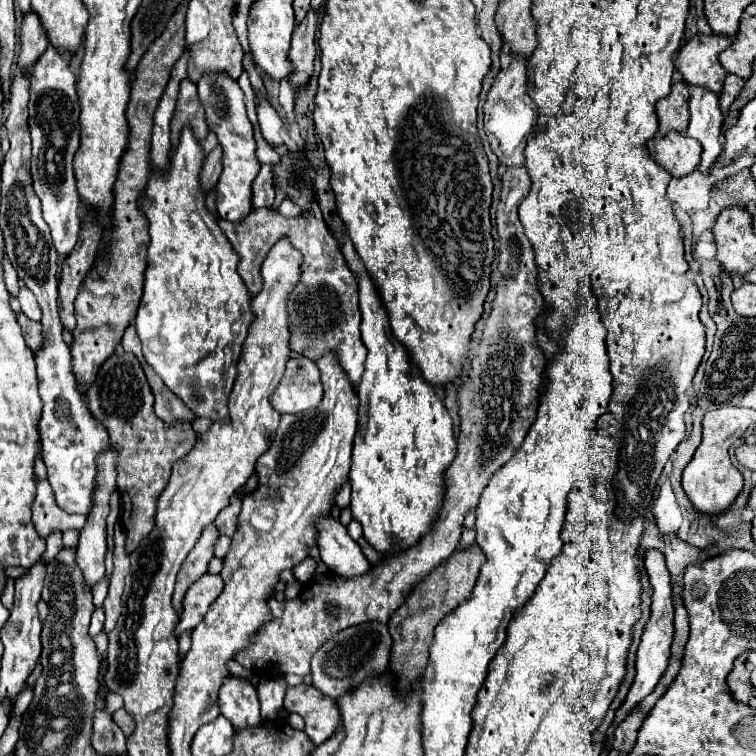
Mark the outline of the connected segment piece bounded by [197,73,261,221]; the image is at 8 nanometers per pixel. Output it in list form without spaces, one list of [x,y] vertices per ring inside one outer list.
[[[205,73],[199,83],[199,99],[205,109],[205,121],[211,131],[215,131],[219,145],[223,149],[223,171],[217,181],[217,211],[221,219],[235,221],[243,219],[251,211],[251,183],[259,173],[259,161],[255,157],[255,137],[253,125],[247,119],[245,95],[235,79],[227,73]]]

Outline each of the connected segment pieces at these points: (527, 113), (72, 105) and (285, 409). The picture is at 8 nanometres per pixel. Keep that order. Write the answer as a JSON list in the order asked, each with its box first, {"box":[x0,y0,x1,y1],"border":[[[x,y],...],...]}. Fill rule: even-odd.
[{"box":[485,57,537,167],"border":[[[517,57],[509,63],[507,69],[501,69],[495,77],[495,83],[487,95],[485,101],[485,133],[489,137],[491,149],[493,153],[499,157],[501,165],[505,167],[521,167],[525,163],[523,157],[523,149],[527,145],[527,135],[533,131],[535,119],[537,119],[537,111],[535,111],[535,103],[529,99],[527,95],[527,87],[525,87],[525,59]]]},{"box":[29,45,81,255],"border":[[[49,45],[31,69],[29,129],[33,139],[31,175],[37,197],[43,203],[43,219],[51,227],[53,245],[59,255],[69,255],[81,231],[81,199],[75,185],[73,157],[81,143],[79,131],[79,99],[75,91],[75,73],[67,59]]]},{"box":[271,357,323,413],"border":[[[293,357],[285,365],[281,383],[271,395],[271,407],[277,413],[301,413],[317,407],[323,397],[319,369],[305,357]]]}]

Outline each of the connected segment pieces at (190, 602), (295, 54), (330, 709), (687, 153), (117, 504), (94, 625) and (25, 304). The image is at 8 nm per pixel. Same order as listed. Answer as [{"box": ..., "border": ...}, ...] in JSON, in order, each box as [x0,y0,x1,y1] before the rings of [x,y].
[{"box":[177,573,223,635],"border":[[[205,573],[201,575],[183,597],[183,615],[177,625],[177,635],[181,635],[187,629],[197,627],[199,619],[207,613],[207,607],[219,597],[219,591],[223,591],[223,579],[221,575]]]},{"box":[289,9,317,87],"border":[[[311,9],[301,25],[293,31],[289,61],[293,65],[289,83],[293,87],[305,87],[311,73],[313,73],[313,61],[315,61],[315,31],[317,31],[317,11]]]},{"box":[283,683,341,745],"border":[[[303,683],[297,687],[287,687],[283,707],[305,719],[305,733],[315,745],[325,743],[341,723],[335,701],[317,691],[313,685]]]},{"box":[647,131,701,177],"border":[[[671,131],[665,137],[649,139],[647,149],[651,159],[673,177],[691,173],[701,159],[701,145],[693,137],[679,135],[677,131]]]},{"box":[106,491,121,551],"border":[[[115,491],[109,501],[109,515],[106,519],[107,522],[107,547],[109,550],[113,551],[114,549],[114,541],[113,541],[113,535],[114,535],[114,526],[115,523],[119,520],[121,516],[121,499],[120,495],[117,491]]]},{"box":[89,607,105,637],"border":[[[95,607],[93,609],[93,615],[91,615],[91,627],[89,627],[89,635],[91,637],[95,637],[103,629],[103,621],[105,621],[103,607]]]},{"box":[19,287,41,321],"border":[[[21,287],[21,291],[19,291],[19,303],[21,303],[23,313],[25,313],[29,319],[41,321],[41,307],[39,307],[35,295],[33,295],[27,287]]]}]

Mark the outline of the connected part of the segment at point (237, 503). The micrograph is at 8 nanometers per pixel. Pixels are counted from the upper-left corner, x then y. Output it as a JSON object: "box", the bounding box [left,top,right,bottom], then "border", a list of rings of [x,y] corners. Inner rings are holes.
{"box":[217,495,241,537],"border":[[[233,495],[231,497],[231,505],[227,505],[219,515],[217,515],[217,527],[221,535],[233,537],[233,533],[237,531],[237,515],[241,511],[241,495]]]}

